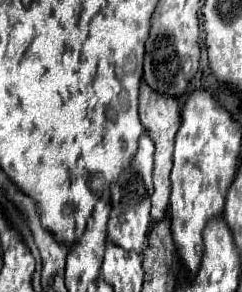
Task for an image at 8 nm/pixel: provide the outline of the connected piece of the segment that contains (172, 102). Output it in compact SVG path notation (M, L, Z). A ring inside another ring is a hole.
M143 83L141 95L139 95L139 117L143 121L147 135L155 143L155 169L153 169L155 191L151 195L151 223L155 225L157 221L161 221L167 215L167 209L169 209L169 191L171 191L169 173L173 167L173 143L175 143L175 133L181 127L181 115L179 115L177 99L175 97L163 97L163 95L155 93L149 85Z

